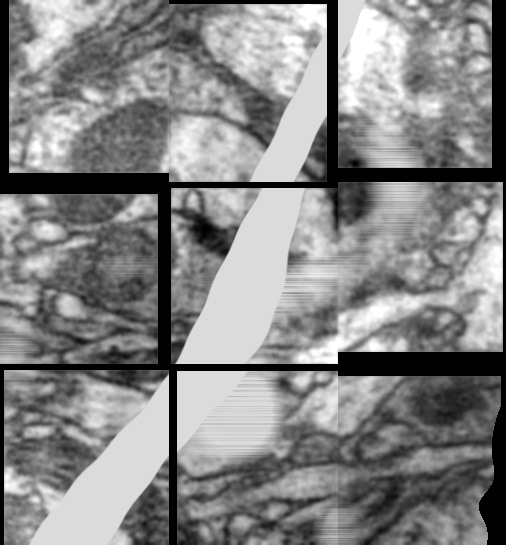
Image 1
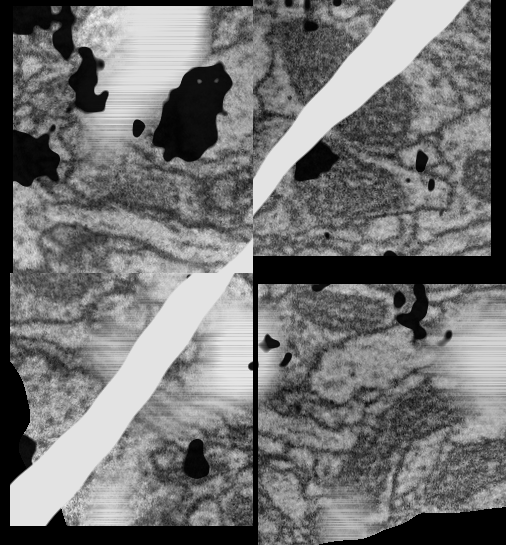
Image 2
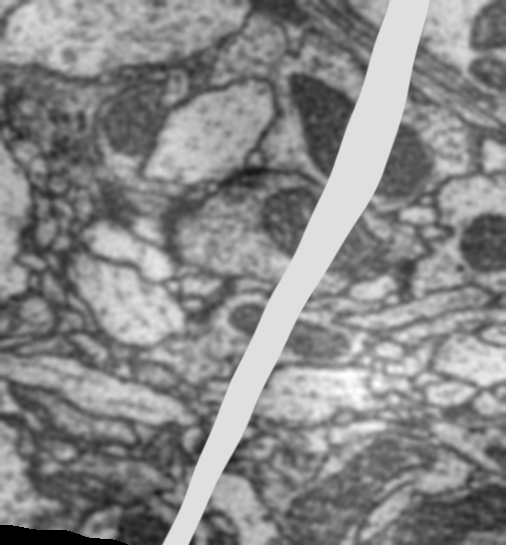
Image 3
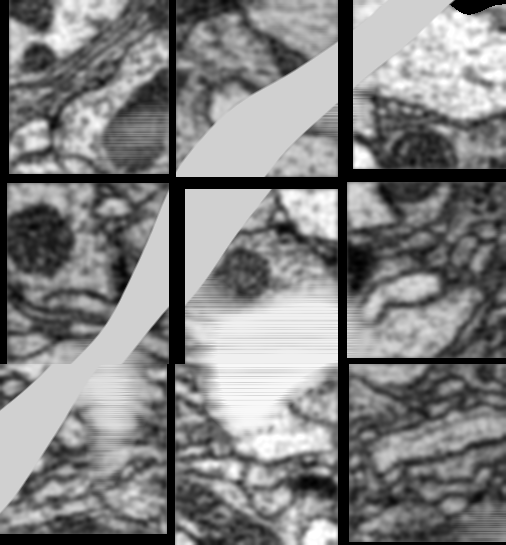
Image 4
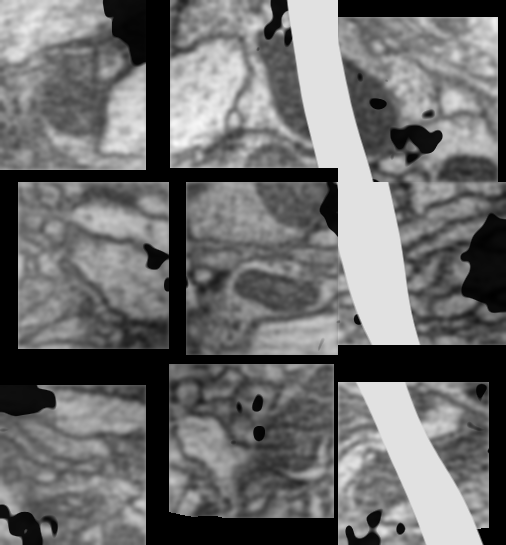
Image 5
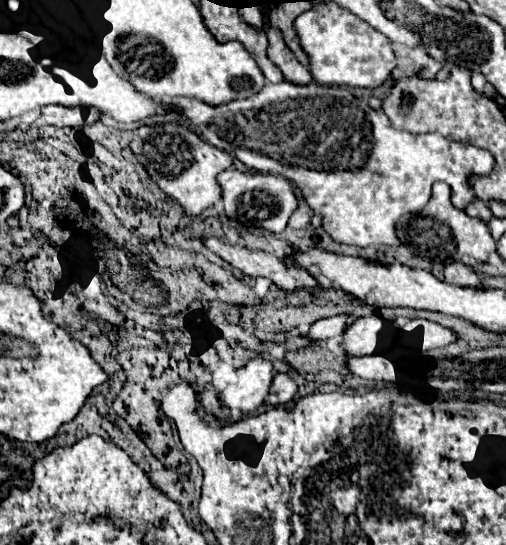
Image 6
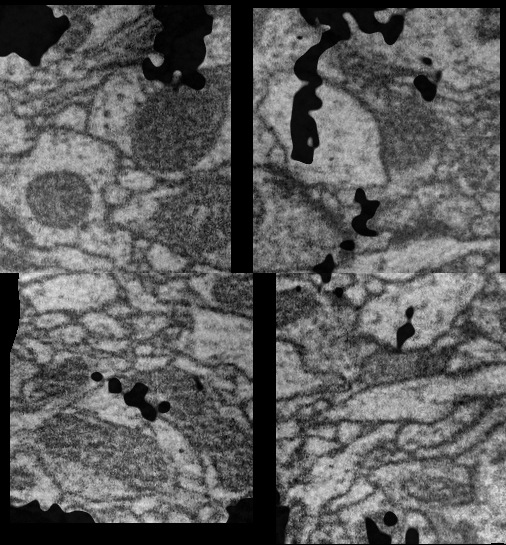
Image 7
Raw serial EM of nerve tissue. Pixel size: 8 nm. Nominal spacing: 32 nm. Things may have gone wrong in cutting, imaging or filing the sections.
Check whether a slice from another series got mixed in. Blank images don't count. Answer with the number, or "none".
6

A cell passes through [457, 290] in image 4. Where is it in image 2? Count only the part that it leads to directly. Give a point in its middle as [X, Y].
[179, 274]

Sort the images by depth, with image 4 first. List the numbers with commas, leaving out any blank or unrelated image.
4, 3, 5, 7, 1, 2

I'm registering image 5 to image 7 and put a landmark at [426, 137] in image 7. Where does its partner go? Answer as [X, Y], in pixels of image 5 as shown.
[56, 108]

